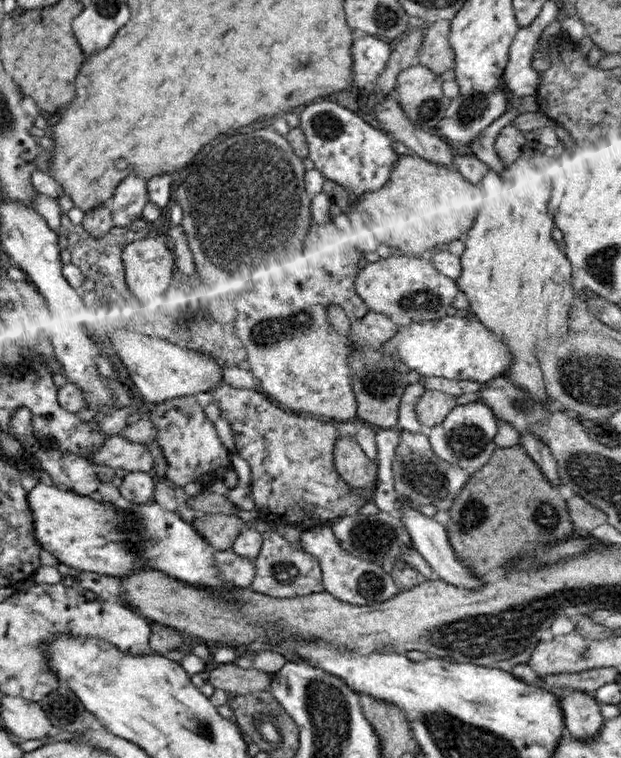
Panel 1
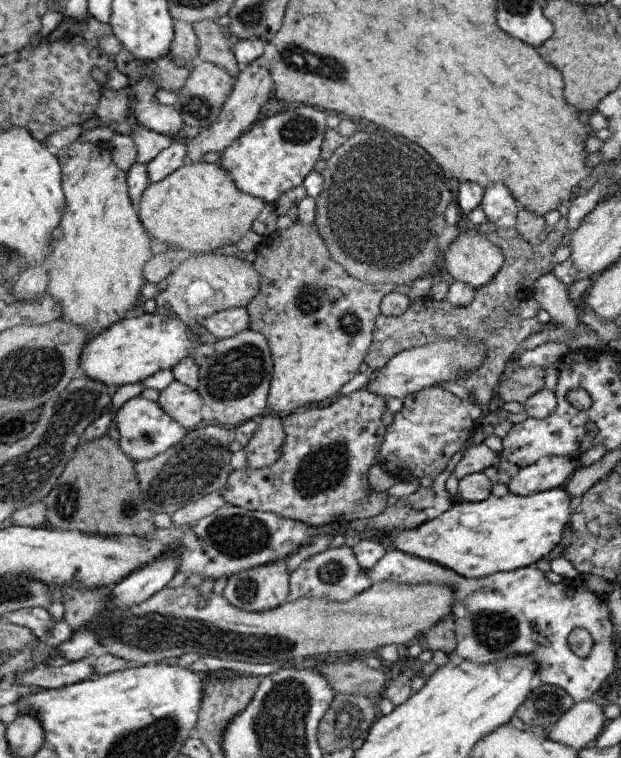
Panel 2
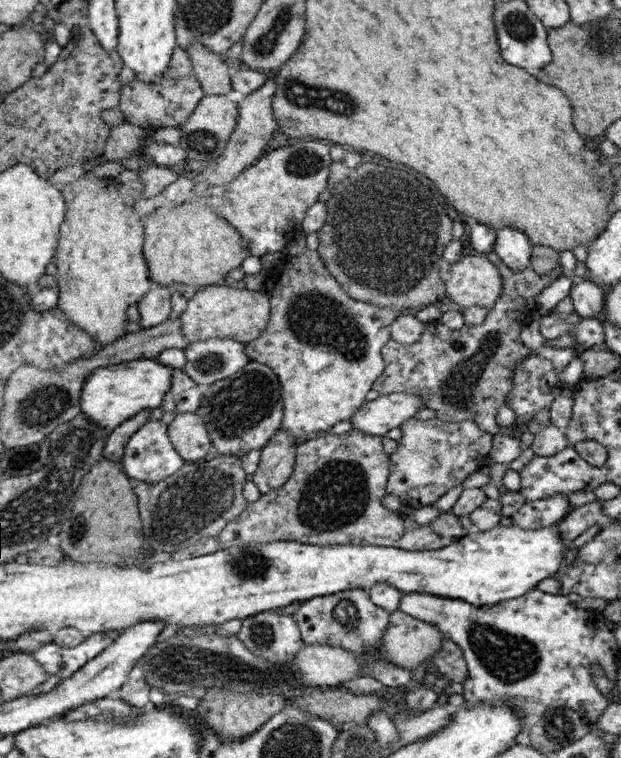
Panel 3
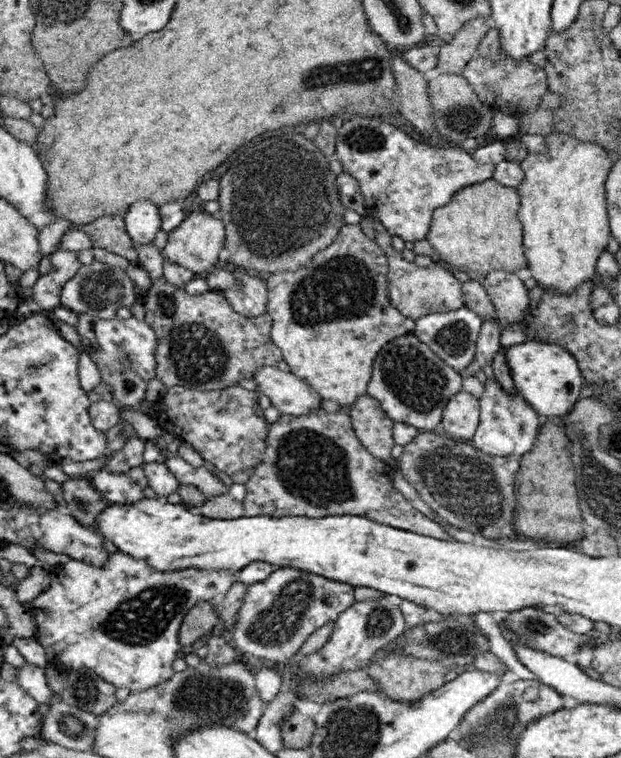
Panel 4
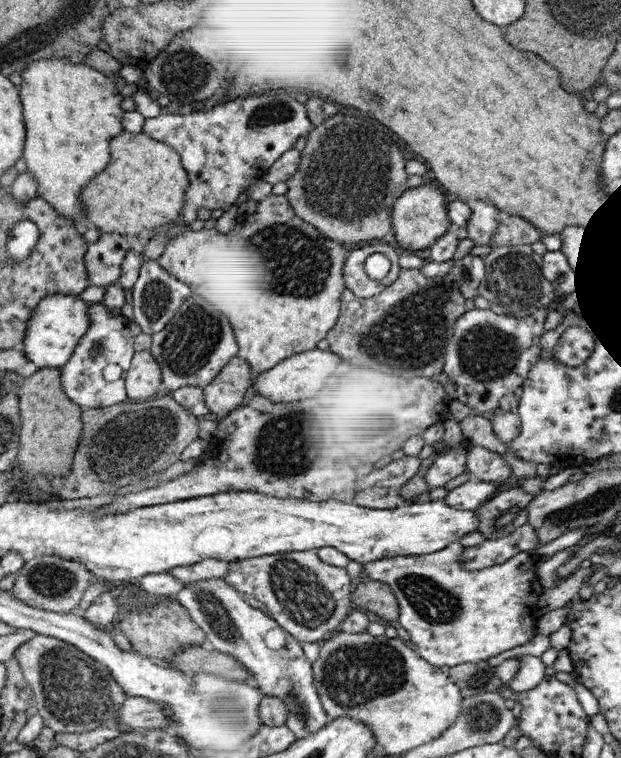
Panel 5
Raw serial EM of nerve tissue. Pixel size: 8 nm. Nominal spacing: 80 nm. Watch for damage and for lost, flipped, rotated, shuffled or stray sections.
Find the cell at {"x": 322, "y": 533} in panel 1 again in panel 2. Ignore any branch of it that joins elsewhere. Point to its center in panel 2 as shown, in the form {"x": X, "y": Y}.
{"x": 264, "y": 588}

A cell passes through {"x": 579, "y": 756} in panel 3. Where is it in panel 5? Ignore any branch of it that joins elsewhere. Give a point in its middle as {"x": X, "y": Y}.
{"x": 484, "y": 719}

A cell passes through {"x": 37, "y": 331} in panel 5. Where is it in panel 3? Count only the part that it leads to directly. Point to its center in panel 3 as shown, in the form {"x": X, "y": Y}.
{"x": 113, "y": 393}

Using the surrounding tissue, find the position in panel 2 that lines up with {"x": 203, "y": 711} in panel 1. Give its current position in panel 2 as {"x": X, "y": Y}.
{"x": 411, "y": 709}

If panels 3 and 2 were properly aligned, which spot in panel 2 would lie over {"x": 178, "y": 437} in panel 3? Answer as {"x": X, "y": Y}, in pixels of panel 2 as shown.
{"x": 168, "y": 403}

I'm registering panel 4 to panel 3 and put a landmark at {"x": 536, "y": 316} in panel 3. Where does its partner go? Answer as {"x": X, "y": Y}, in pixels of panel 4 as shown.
{"x": 120, "y": 281}

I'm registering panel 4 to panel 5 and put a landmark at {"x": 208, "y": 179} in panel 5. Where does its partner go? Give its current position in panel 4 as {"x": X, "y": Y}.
{"x": 422, "y": 214}

